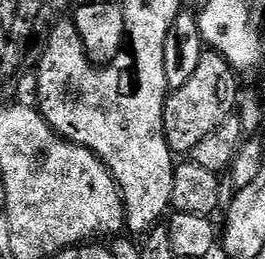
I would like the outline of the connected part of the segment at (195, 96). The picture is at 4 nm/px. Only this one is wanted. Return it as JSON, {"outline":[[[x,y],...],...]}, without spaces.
{"outline":[[[205,49],[202,60],[198,60],[194,76],[190,76],[182,88],[171,91],[164,100],[164,139],[173,155],[191,155],[194,144],[210,136],[210,132],[214,132],[222,120],[229,118],[238,102],[236,78],[237,71],[222,55],[214,49]]]}

